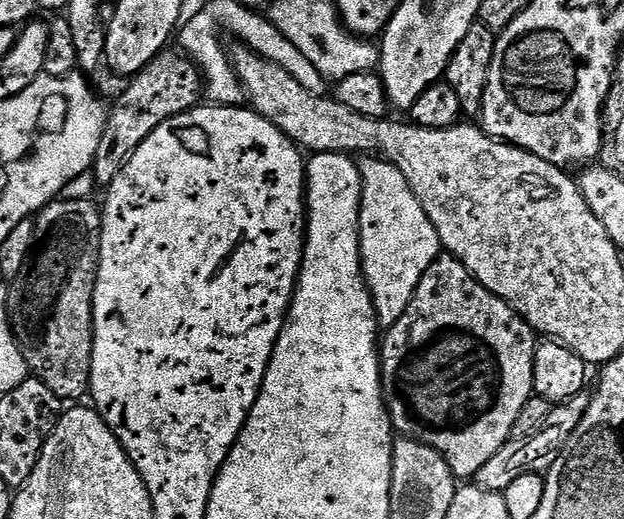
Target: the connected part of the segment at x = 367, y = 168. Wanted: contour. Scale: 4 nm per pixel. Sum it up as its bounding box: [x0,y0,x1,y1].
[360,155,443,331]

